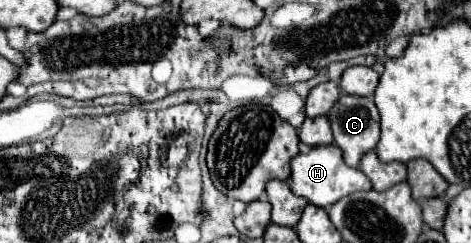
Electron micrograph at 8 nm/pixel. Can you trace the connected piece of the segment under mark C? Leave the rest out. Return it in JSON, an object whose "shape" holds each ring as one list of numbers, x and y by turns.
{"shape":[[343,93,333,105,333,109,327,113,327,119,333,129,333,143,343,151,343,161,349,167,357,167,361,155,373,151,379,141,379,113,373,99]]}

